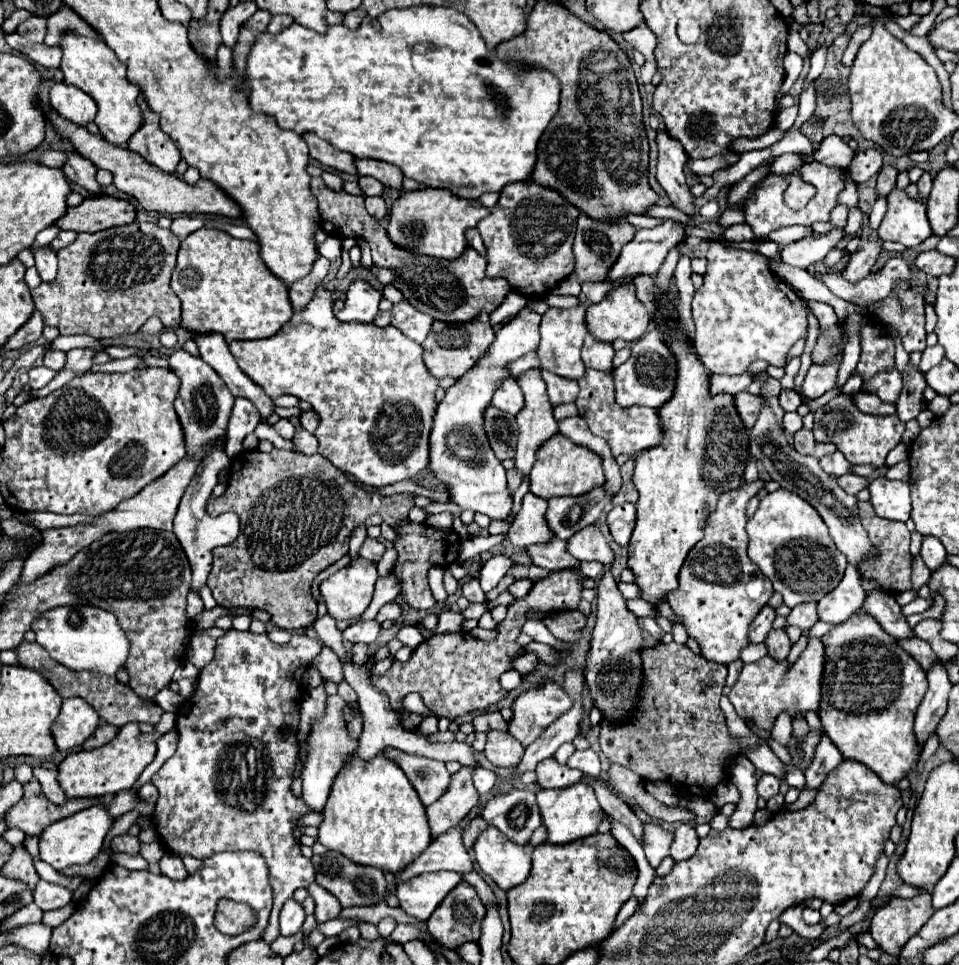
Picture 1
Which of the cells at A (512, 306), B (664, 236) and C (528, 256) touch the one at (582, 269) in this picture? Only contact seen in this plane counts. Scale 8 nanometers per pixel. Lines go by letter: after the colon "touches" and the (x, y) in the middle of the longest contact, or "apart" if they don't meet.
A: apart
B: touches (619, 254)
C: touches (573, 255)

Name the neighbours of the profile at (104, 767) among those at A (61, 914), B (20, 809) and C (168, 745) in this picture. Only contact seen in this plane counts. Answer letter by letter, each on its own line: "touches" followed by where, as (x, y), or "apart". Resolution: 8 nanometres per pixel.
A: apart
B: touches (86, 798)
C: touches (149, 764)

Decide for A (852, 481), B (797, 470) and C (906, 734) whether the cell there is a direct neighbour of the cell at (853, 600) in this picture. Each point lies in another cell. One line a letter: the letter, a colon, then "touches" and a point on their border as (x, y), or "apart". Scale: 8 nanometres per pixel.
A: apart
B: touches (852, 564)
C: touches (848, 617)

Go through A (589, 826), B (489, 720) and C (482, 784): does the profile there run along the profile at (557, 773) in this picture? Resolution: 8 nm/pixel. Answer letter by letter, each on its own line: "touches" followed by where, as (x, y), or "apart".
A: touches (562, 787)
B: apart
C: apart

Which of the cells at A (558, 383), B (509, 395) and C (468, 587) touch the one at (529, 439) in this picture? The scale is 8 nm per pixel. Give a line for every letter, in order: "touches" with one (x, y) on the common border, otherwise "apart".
A: touches (546, 389)
B: touches (523, 397)
C: apart

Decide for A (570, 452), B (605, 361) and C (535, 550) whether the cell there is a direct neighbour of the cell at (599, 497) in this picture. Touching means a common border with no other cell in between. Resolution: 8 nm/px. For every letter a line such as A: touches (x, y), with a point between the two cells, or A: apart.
A: touches (574, 495)
B: apart
C: touches (559, 538)

